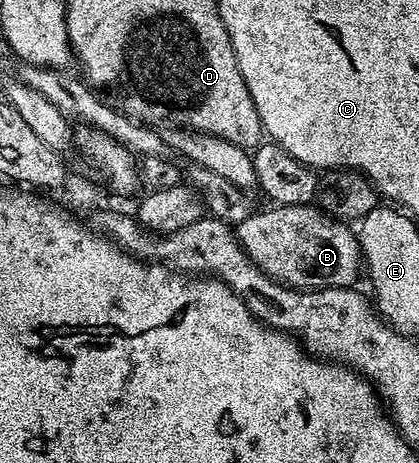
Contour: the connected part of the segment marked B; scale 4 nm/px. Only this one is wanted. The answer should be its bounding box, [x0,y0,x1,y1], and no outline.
[235,204,362,289]

